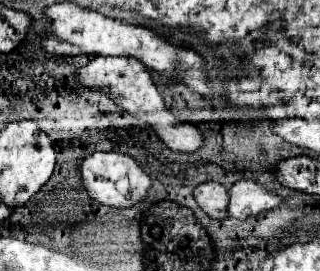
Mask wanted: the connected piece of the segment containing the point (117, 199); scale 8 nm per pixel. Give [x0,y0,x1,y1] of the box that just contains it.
[80,151,152,207]

